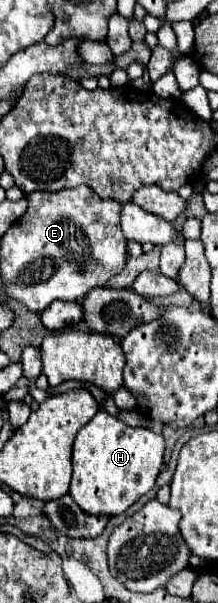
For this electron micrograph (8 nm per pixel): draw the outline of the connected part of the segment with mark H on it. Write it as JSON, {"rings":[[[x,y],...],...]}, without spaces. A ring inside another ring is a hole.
{"rings":[[[104,410],[96,412],[76,434],[72,448],[72,482],[68,494],[86,514],[94,516],[116,516],[126,512],[154,486],[164,458],[162,434],[150,428],[128,426]]]}

